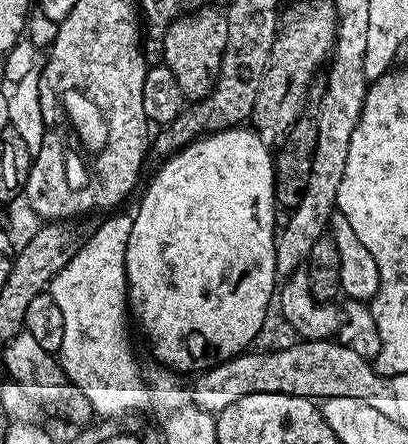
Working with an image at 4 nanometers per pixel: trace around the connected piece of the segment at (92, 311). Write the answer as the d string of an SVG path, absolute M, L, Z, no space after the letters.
M112 214L110 217L112 219L107 219L104 221L103 224L100 225L99 228L96 229L95 232L91 235L91 240L84 242L82 246L79 248L79 252L76 253L69 262L67 262L66 265L63 266L63 268L53 277L53 281L51 282L50 288L49 288L49 294L53 297L53 301L57 301L57 305L61 309L61 317L65 317L65 337L61 337L61 349L57 353L57 358L63 367L63 371L67 374L67 380L69 380L72 385L76 386L77 389L81 391L89 399L89 403L92 405L92 409L94 411L94 414L96 416L102 417L104 420L108 419L119 419L120 417L124 417L123 415L127 415L130 413L130 411L135 411L138 409L139 406L146 404L148 402L147 398L147 384L145 382L144 376L141 374L141 367L139 371L139 363L137 360L135 360L135 355L133 352L131 352L131 339L129 336L127 336L127 319L129 323L129 300L127 298L127 274L125 273L125 249L127 248L127 242L129 241L129 233L133 233L133 218L130 214L128 215L115 215Z

